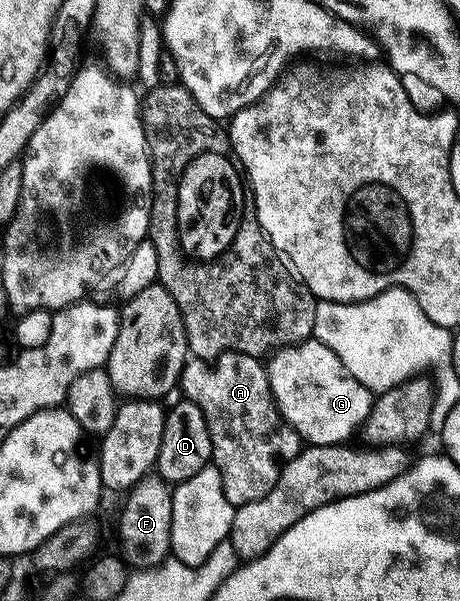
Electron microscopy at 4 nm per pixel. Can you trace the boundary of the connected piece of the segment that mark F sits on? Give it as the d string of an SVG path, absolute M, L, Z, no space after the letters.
M149 474L135 483L131 490L127 491L127 500L120 514L120 538L122 540L123 557L133 569L148 569L159 566L167 559L171 551L173 502L171 487L163 478L156 474Z

